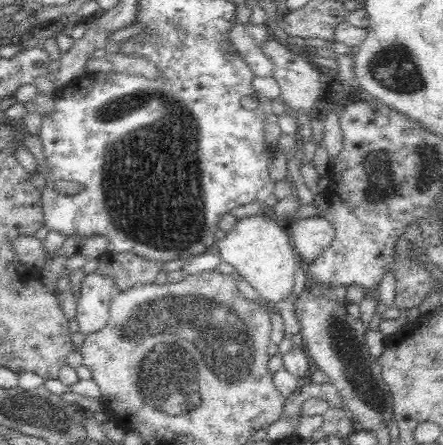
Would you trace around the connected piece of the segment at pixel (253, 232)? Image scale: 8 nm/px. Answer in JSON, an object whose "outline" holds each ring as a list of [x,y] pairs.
{"outline":[[[264,209],[251,217],[239,218],[224,238],[217,240],[214,251],[222,261],[230,263],[234,271],[242,275],[263,300],[276,304],[291,295],[296,251],[291,238],[285,232],[285,227],[281,227],[273,219],[269,210]]]}

